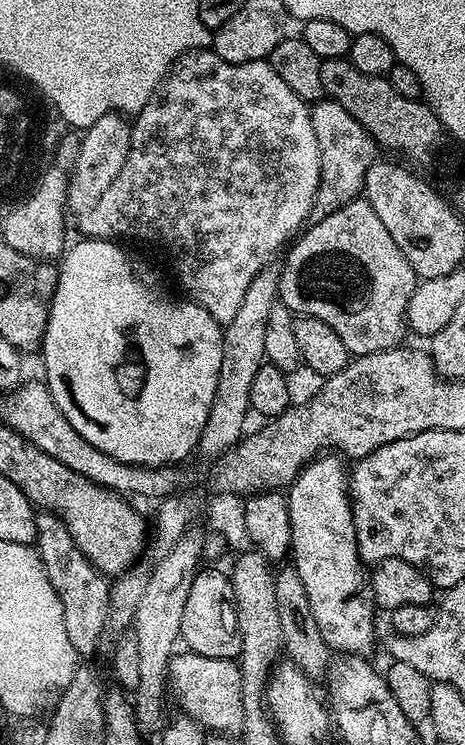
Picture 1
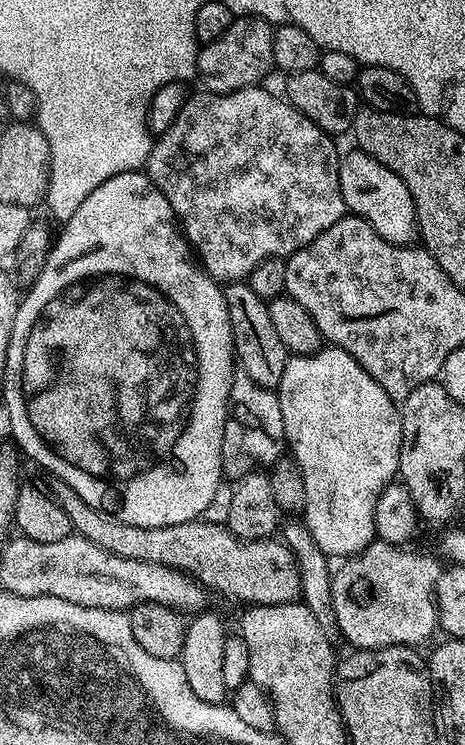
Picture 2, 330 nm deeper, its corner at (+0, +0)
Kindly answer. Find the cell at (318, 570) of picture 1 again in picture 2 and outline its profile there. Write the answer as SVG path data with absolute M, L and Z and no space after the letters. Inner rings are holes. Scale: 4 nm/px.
M331 346L309 356L289 355L286 370L282 370L278 395L284 439L290 445L291 459L299 466L306 486L303 523L325 556L359 556L363 548L377 539L374 506L378 506L382 490L397 479L400 471L402 422L397 401L392 400L390 394L386 394L386 390L382 390L382 386L378 386L378 382L350 358L350 354L346 354L346 350Z

